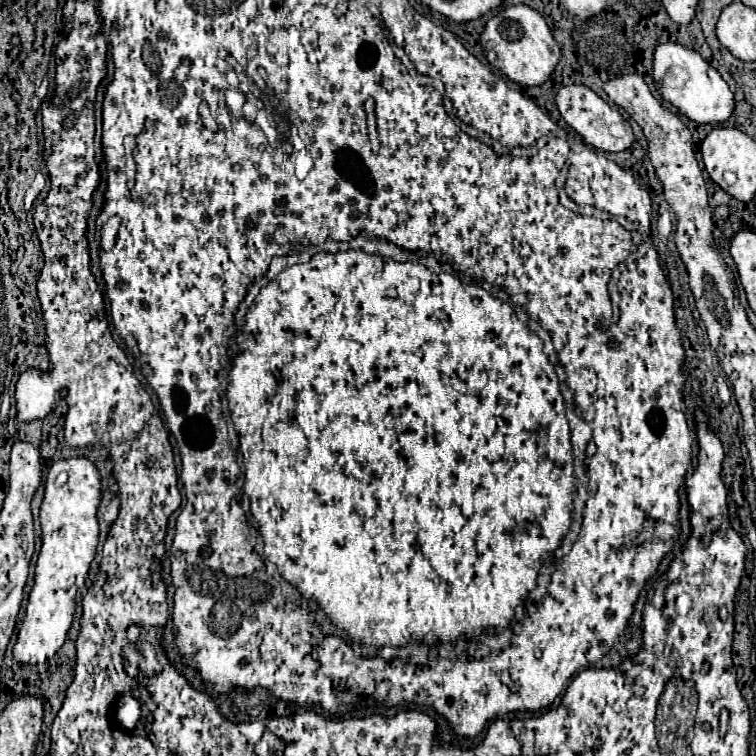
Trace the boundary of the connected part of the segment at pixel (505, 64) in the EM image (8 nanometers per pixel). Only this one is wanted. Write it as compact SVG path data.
M525 4L507 6L497 16L493 16L481 34L481 46L491 66L499 68L511 82L521 86L539 86L553 72L561 58L561 48L553 40L547 22L539 12Z

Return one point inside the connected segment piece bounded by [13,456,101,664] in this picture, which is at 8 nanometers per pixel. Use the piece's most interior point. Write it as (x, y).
(68, 515)

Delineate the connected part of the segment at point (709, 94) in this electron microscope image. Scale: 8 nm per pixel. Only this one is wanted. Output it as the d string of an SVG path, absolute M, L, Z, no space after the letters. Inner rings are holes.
M667 42L667 44L659 44L655 48L653 80L655 80L657 92L663 96L663 100L671 102L675 108L679 108L679 112L683 112L693 122L699 122L699 124L725 122L735 108L733 92L729 90L729 86L721 78L721 74L713 66L709 66L709 62L705 62L701 58L701 54L697 54L695 50L689 50L681 44Z

